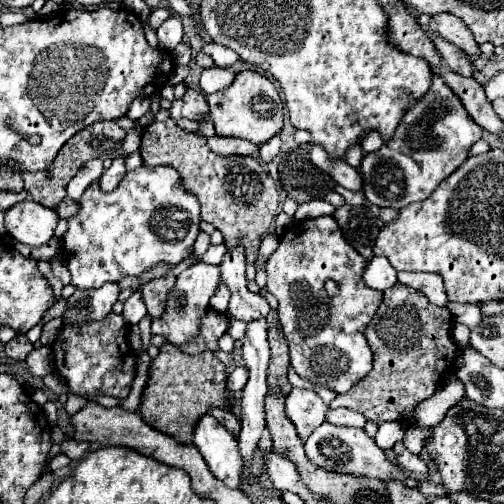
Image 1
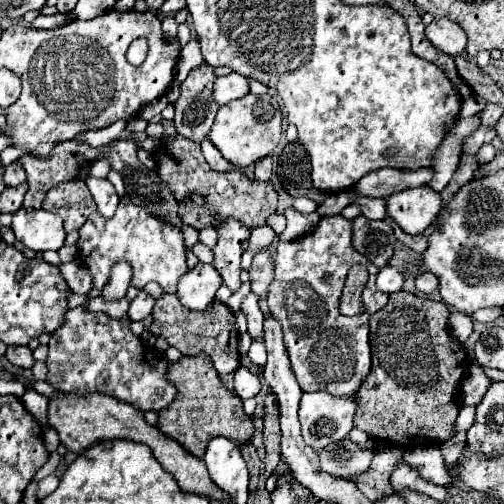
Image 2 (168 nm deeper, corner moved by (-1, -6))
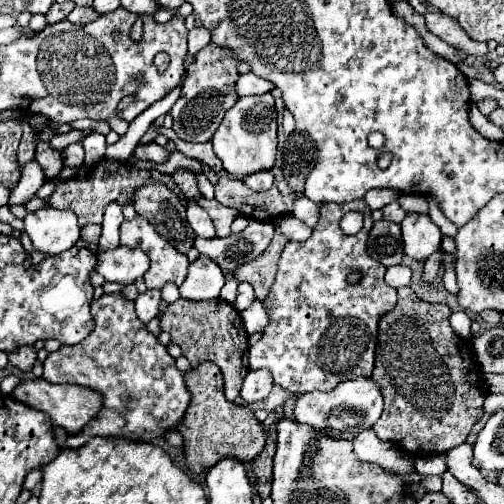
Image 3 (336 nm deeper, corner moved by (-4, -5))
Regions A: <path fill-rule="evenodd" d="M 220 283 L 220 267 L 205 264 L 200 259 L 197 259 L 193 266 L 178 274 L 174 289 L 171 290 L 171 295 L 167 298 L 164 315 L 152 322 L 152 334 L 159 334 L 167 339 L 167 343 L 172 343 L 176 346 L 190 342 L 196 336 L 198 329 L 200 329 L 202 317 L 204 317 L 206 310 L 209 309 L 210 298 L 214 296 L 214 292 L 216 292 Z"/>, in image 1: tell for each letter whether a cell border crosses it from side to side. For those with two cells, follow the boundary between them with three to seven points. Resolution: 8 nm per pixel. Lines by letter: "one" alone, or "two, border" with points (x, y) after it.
A: one

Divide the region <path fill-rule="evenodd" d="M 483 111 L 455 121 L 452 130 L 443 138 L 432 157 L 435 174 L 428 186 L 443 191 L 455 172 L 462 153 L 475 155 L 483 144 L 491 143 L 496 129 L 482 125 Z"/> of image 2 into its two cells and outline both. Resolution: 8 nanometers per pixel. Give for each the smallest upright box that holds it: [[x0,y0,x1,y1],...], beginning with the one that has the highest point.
[[428,111,483,191],[462,125,496,155]]

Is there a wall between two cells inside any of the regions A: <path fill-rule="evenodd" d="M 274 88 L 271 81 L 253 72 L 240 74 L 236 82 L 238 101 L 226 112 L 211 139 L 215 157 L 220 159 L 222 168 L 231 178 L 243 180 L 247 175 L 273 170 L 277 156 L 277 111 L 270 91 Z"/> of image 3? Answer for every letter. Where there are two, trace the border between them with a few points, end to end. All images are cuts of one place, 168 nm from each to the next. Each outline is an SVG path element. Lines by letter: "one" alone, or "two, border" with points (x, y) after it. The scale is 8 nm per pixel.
A: two, border (269, 93), (254, 94), (239, 97)

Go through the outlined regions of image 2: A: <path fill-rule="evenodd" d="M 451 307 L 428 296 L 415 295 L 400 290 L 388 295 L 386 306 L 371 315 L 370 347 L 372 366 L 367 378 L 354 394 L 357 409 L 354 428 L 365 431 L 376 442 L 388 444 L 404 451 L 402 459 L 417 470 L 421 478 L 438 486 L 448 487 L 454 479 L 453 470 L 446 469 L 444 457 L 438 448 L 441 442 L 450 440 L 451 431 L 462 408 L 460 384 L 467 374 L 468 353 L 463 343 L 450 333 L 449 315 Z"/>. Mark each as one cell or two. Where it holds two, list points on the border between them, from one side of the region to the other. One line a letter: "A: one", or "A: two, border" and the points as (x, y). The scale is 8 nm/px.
A: two, border (437, 445), (431, 443), (417, 445), (404, 451)

